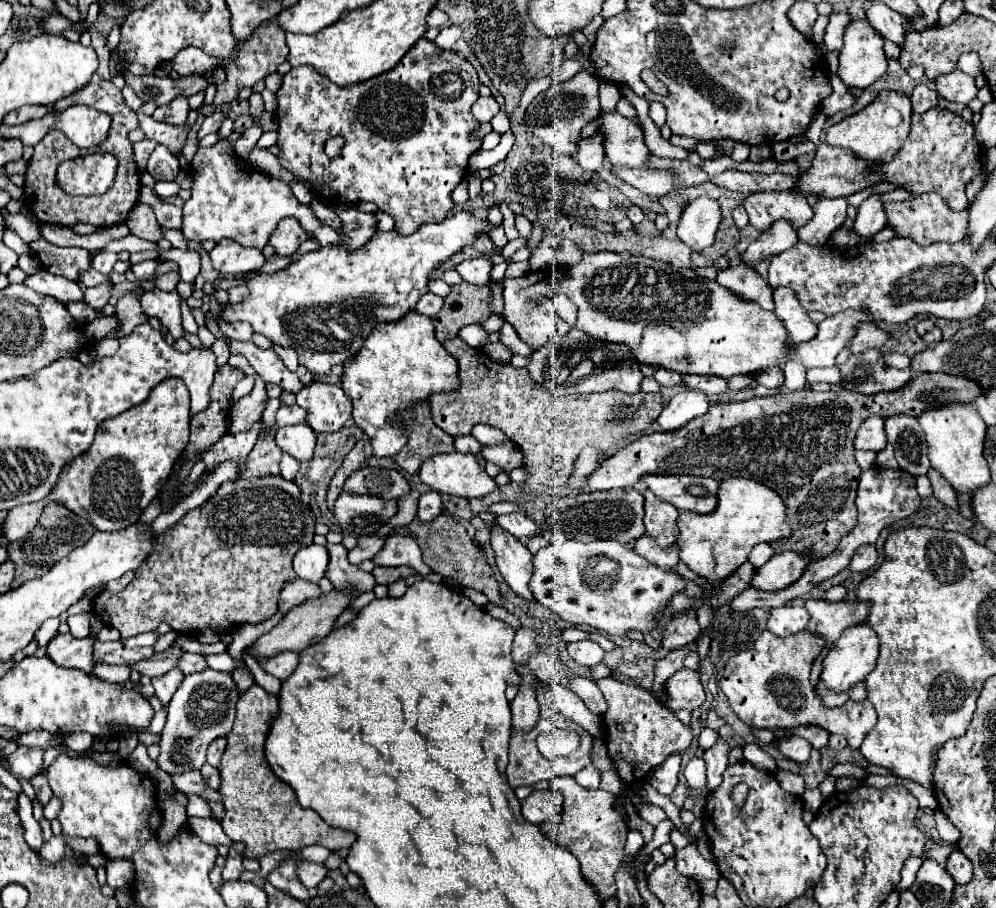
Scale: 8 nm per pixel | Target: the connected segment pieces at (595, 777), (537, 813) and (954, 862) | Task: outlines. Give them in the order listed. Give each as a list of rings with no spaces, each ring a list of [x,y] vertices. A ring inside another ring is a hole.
[[[589,764],[585,770],[577,772],[575,778],[583,788],[599,788],[599,782],[601,782],[601,774],[599,774],[597,766],[593,766],[593,764]]]
[[[535,790],[523,802],[523,816],[531,824],[545,824],[547,820],[553,820],[557,814],[561,814],[561,806],[563,798],[557,790]]]
[[[953,850],[951,852],[951,856],[947,858],[947,866],[945,868],[953,876],[955,884],[967,884],[973,878],[971,860],[961,850]]]

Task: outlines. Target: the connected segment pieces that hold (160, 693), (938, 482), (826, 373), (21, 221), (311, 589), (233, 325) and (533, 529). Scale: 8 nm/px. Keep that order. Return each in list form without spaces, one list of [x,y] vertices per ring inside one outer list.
[[[171,670],[169,674],[161,676],[161,678],[153,678],[153,686],[155,686],[155,696],[163,702],[163,706],[167,706],[175,694],[175,690],[179,688],[179,684],[183,682],[185,674],[181,670]]]
[[[933,468],[929,470],[929,480],[931,480],[931,488],[933,488],[933,496],[941,502],[941,504],[945,504],[945,506],[949,506],[949,508],[953,508],[953,510],[957,510],[959,512],[959,502],[957,502],[957,492],[949,486],[949,482],[941,476],[941,474],[937,474]]]
[[[811,368],[807,370],[807,382],[809,384],[817,384],[817,382],[829,382],[829,384],[837,384],[841,372],[839,368]]]
[[[3,208],[3,210],[1,210],[1,216],[3,216],[3,222],[5,222],[11,230],[15,230],[25,242],[31,242],[33,238],[37,238],[37,234],[41,234],[39,224],[31,222],[29,216],[25,216],[25,214],[9,214],[9,212]]]
[[[301,578],[289,582],[289,586],[285,586],[285,590],[281,592],[281,598],[279,598],[279,612],[285,616],[291,608],[307,602],[307,600],[313,600],[313,598],[319,598],[321,596],[321,590],[317,584],[309,584]]]
[[[219,316],[217,324],[219,324],[219,330],[227,338],[233,338],[233,340],[251,340],[251,336],[253,336],[253,326],[247,324],[247,322],[225,322]]]
[[[503,514],[497,518],[497,522],[501,524],[503,530],[513,534],[521,542],[527,542],[527,538],[533,538],[539,534],[537,524],[531,518],[527,518],[525,514]]]

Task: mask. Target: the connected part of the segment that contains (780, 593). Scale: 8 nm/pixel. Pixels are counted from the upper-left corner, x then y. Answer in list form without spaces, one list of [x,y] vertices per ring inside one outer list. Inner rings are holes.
[[[873,466],[865,472],[861,472],[861,478],[859,478],[859,486],[857,486],[857,526],[845,536],[841,538],[837,550],[833,554],[829,554],[827,558],[819,558],[815,562],[811,562],[805,570],[805,574],[789,588],[785,590],[775,590],[775,592],[763,592],[763,590],[757,590],[757,588],[749,588],[745,592],[741,592],[737,598],[731,600],[731,608],[733,610],[751,610],[751,608],[775,608],[775,606],[785,606],[789,600],[795,600],[795,598],[801,598],[805,596],[813,586],[817,586],[819,582],[835,576],[839,570],[847,568],[849,562],[851,562],[851,556],[853,552],[861,546],[861,544],[875,544],[875,540],[879,538],[879,532],[889,526],[891,522],[895,520],[901,520],[901,518],[907,518],[911,516],[913,512],[917,512],[919,508],[919,494],[915,490],[915,478],[911,474],[905,474],[905,470],[885,470],[881,466]]]

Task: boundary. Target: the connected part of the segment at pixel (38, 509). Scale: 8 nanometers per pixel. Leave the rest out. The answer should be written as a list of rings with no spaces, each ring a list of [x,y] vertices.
[[[169,378],[153,390],[153,398],[117,418],[101,424],[93,446],[61,474],[61,482],[41,502],[17,506],[1,524],[9,542],[27,536],[39,522],[47,504],[57,502],[87,518],[97,530],[123,530],[139,520],[143,510],[167,482],[177,458],[189,442],[189,392],[183,382]]]

